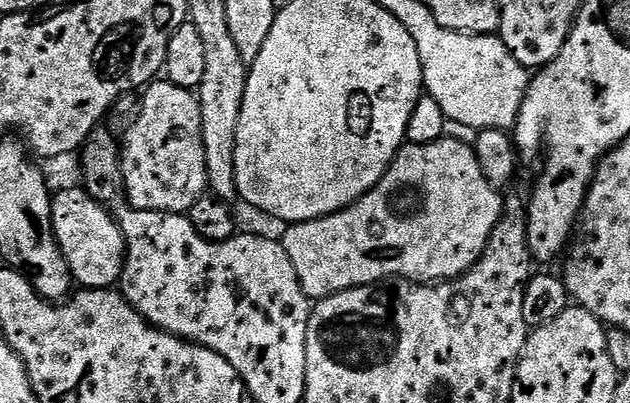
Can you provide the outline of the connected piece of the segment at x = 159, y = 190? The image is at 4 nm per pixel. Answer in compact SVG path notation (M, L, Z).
M155 79L141 94L142 106L134 122L120 137L120 164L124 196L134 209L145 209L148 213L189 214L192 203L207 192L206 168L204 167L204 141L200 123L200 103L191 90L176 87L165 79Z

